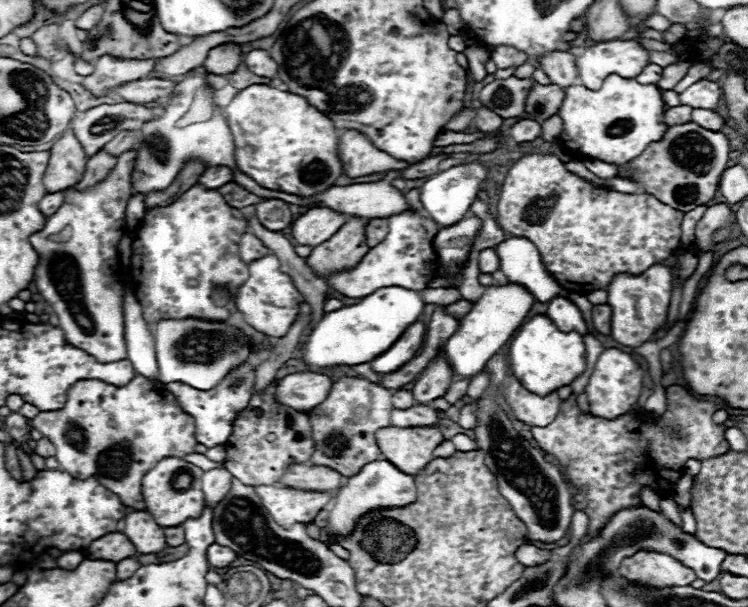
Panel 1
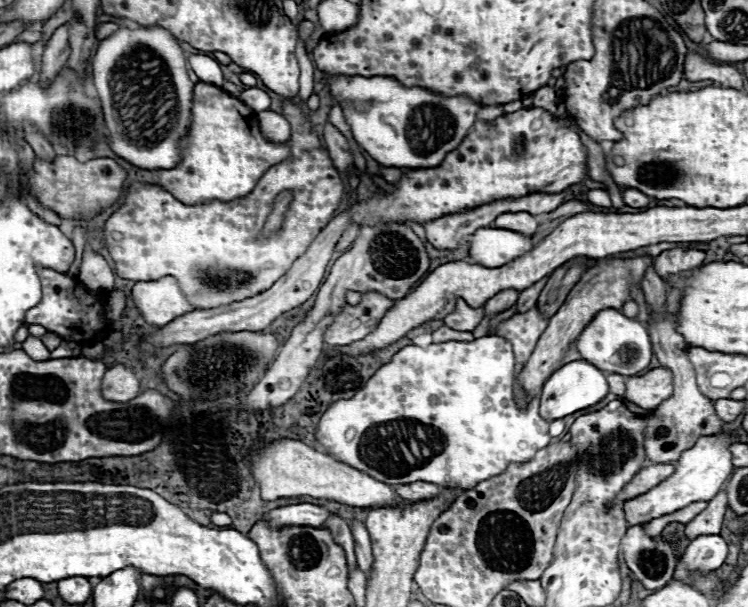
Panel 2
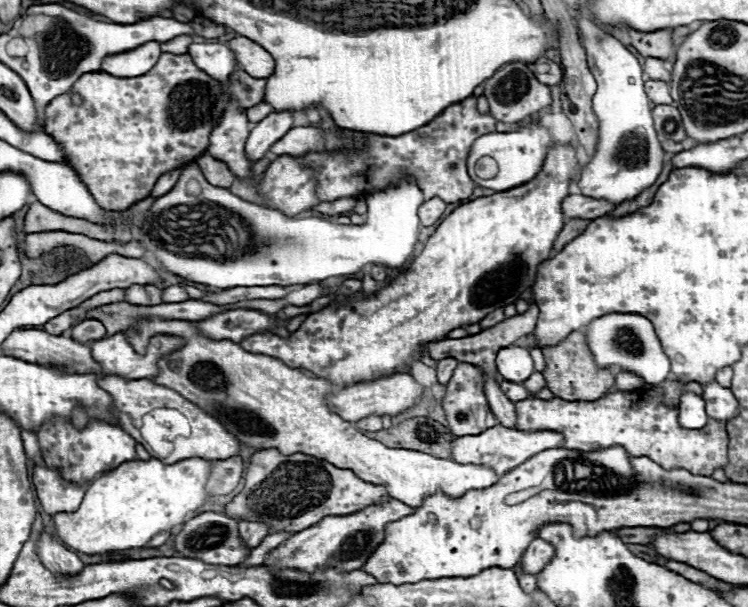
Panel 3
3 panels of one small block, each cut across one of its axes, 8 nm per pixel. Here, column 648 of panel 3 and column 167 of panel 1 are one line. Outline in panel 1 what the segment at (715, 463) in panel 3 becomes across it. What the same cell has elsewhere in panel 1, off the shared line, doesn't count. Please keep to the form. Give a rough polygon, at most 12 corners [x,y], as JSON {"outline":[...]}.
{"outline":[[76,382],[32,428],[60,470],[146,510],[144,474],[196,446],[160,382]]}

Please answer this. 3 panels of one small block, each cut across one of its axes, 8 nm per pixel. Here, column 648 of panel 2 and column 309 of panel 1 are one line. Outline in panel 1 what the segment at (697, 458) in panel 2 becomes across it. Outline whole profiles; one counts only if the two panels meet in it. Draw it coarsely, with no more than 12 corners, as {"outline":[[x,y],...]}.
{"outline":[[256,486],[278,526],[312,522],[332,492]]}

